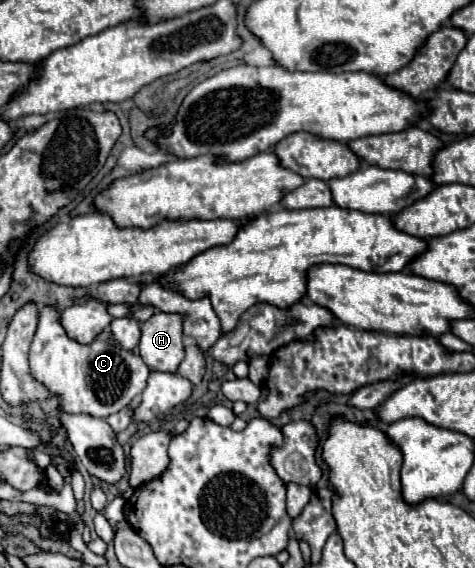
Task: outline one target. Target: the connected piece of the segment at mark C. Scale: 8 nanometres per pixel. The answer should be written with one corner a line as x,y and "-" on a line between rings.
57,304
41,306
39,326
31,342
29,366
33,376
45,384
57,398
63,402
63,410
73,414
91,414
97,418
107,418
113,412
119,412
137,398
151,374
149,366
133,350
125,350
115,342
111,330
99,332
91,344
81,344
75,338
69,338
61,326
61,316

